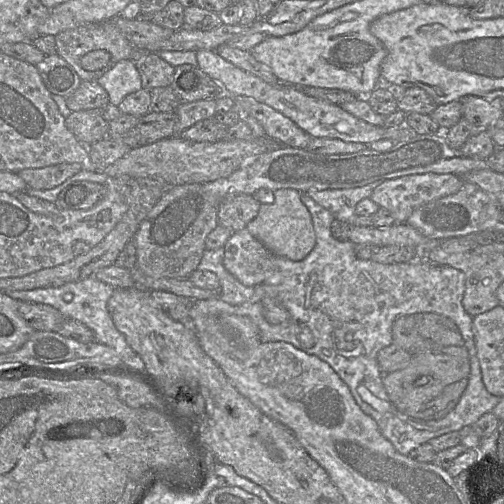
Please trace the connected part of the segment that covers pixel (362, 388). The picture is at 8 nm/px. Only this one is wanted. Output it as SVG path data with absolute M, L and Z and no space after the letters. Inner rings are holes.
M377 180L370 184L343 189L309 189L301 193L301 200L308 208L312 216L312 224L316 236L316 244L313 250L303 260L292 261L282 257L274 257L273 274L266 280L270 284L270 293L265 293L264 297L270 297L277 300L289 313L289 321L273 325L267 322L263 315L261 301L248 302L254 294L254 287L243 285L232 274L230 274L223 265L224 248L215 250L205 250L199 262L198 270L213 272L220 283L219 299L230 305L230 311L248 317L257 326L259 336L262 342L287 342L297 349L307 354L315 355L319 359L328 363L330 367L347 384L350 391L361 410L369 415L377 423L382 435L391 442L394 448L402 455L408 455L418 446L431 441L443 434L460 431L463 427L471 426L483 414L491 412L499 403L501 397L495 396L487 391L483 380L480 363L477 357L474 334L472 330L473 316L471 316L463 306L463 296L465 292L465 275L462 271L448 266L432 263L426 259L414 259L399 263L379 263L374 260L362 260L356 256L355 245L350 240L340 241L333 237L331 224L335 218L344 222L349 221L355 215L355 207L359 201L370 197L374 188L384 180Z

